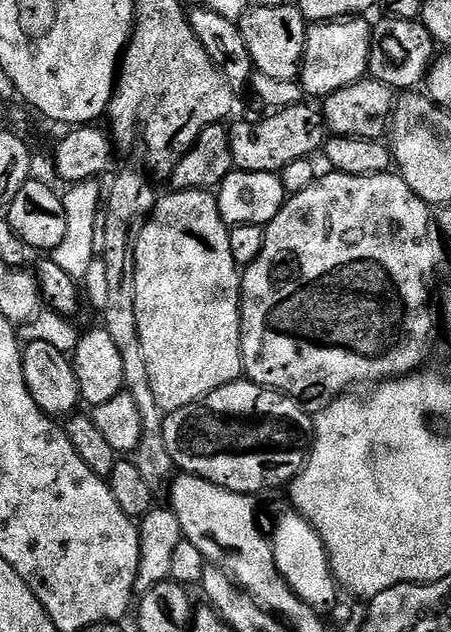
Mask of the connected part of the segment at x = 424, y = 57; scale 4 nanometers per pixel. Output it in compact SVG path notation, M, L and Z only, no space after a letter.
M382 17L378 24L373 24L370 37L369 78L379 79L395 92L410 93L425 84L426 75L435 58L435 41L418 19Z

